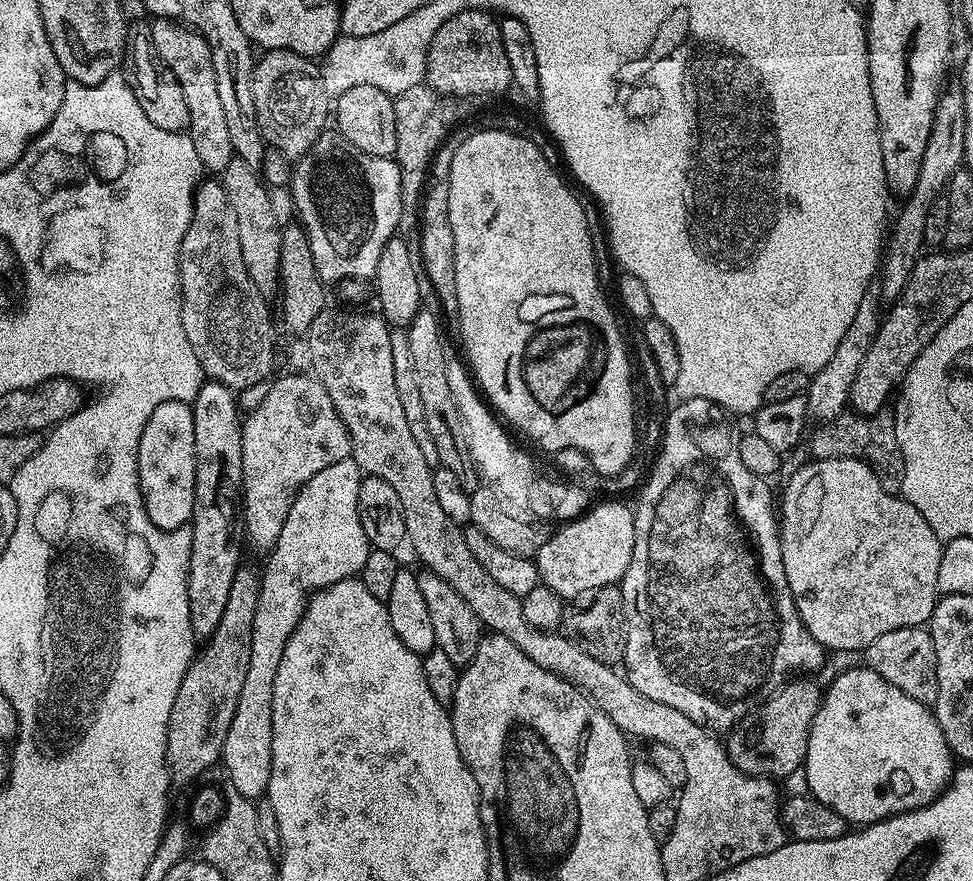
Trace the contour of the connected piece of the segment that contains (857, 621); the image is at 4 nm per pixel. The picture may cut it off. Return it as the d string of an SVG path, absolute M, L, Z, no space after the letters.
M834 458L833 460L817 460L809 459L809 464L804 464L792 477L788 480L788 485L784 488L784 498L778 502L778 527L780 529L780 549L782 550L782 566L786 566L786 582L790 582L790 590L792 595L796 597L796 609L802 618L802 622L806 626L806 630L810 630L810 634L820 643L825 650L832 648L836 652L856 652L868 648L870 642L874 642L874 638L882 638L882 634L890 634L890 630L902 630L903 628L918 628L927 625L932 618L932 611L938 599L940 592L940 583L938 582L938 566L942 562L942 554L944 553L942 542L938 538L938 534L934 534L934 530L930 530L930 522L926 522L926 518L922 518L922 514L911 504L905 500L903 495L893 494L882 490L882 482L878 482L878 478L874 474L871 464L863 460L855 460L854 458Z

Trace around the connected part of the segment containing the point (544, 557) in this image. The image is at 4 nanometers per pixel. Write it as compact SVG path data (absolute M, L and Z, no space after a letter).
M608 498L597 506L588 508L583 515L569 520L555 533L549 535L548 541L535 554L540 582L554 594L562 598L571 598L586 594L598 586L619 584L624 579L634 554L634 512L616 498Z

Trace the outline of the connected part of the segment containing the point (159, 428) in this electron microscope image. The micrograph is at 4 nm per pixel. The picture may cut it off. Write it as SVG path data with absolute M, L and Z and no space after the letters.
M171 400L170 402L162 402L162 406L158 406L158 410L154 410L154 414L150 414L150 418L146 422L146 426L142 430L142 438L138 442L138 450L136 451L136 473L140 479L140 493L144 499L144 508L150 508L149 518L154 518L154 522L158 522L158 527L166 532L166 526L178 526L178 522L184 525L189 523L186 514L192 514L194 510L194 478L196 477L196 451L194 450L194 414L192 413L191 403L184 400Z

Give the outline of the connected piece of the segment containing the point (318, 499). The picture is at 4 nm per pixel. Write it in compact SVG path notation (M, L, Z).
M351 458L334 462L334 466L326 466L326 470L318 470L318 474L314 474L314 478L310 478L310 482L306 482L306 486L302 486L302 490L294 498L290 514L286 514L282 534L278 534L278 542L267 557L268 565L262 568L258 611L254 614L254 638L250 638L250 667L246 670L242 694L238 698L238 710L234 710L234 718L226 734L222 757L222 768L226 773L226 780L229 780L227 783L234 790L238 790L238 794L253 802L267 793L270 782L274 674L278 674L282 650L286 650L290 634L294 634L298 622L304 617L304 607L308 605L310 597L331 584L353 579L360 573L368 557L370 545L358 514L358 486L361 479L360 468Z

